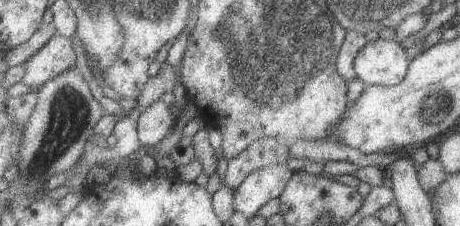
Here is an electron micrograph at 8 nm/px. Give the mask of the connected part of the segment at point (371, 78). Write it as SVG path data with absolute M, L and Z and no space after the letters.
M375 39L371 41L365 48L357 53L356 60L353 61L355 66L356 78L361 79L364 85L377 85L386 88L393 87L397 83L401 83L405 77L410 60L406 51L403 50L400 43L395 40Z

